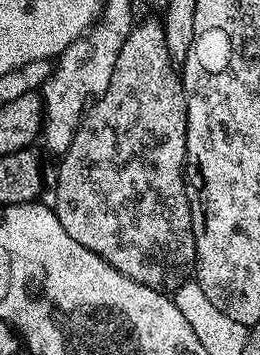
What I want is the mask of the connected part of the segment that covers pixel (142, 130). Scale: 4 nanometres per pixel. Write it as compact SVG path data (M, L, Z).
M143 21L134 26L130 35L121 47L121 55L117 55L117 63L113 67L113 79L109 79L109 87L105 87L102 95L83 114L83 121L73 135L73 143L69 143L67 150L58 158L59 174L55 177L55 201L53 208L61 227L69 231L69 239L77 239L81 247L96 253L105 259L121 275L141 283L158 293L174 295L192 276L195 268L195 236L191 226L191 203L187 199L187 183L185 180L185 166L187 164L187 93L183 90L183 78L180 70L169 55L166 46L166 33L163 21Z

